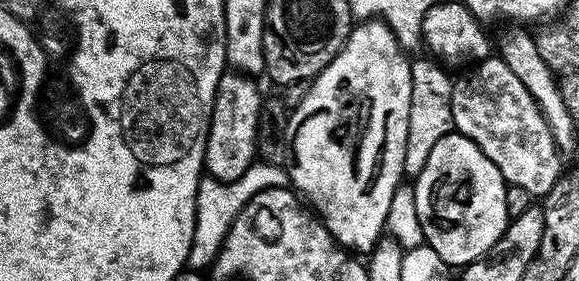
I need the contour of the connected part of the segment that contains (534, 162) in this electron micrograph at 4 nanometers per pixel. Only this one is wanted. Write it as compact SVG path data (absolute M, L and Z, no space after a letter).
M491 55L472 69L468 76L457 77L452 87L456 132L477 143L507 184L523 187L533 197L546 196L562 176L563 157L539 104L501 57Z

